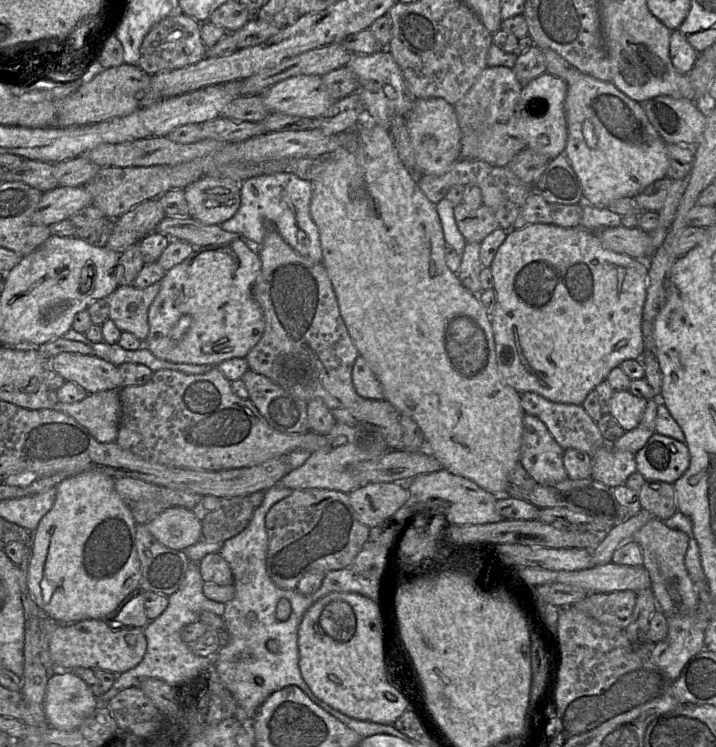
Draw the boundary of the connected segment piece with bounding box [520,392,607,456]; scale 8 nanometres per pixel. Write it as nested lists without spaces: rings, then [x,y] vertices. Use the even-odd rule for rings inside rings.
[[[534,392],[520,393],[520,399],[524,412],[539,418],[563,449],[577,449],[592,456],[598,448],[607,443],[597,423],[582,405],[555,403]]]

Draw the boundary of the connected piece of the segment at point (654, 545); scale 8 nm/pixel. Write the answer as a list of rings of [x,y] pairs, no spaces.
[[[652,517],[636,534],[643,554],[643,566],[651,579],[651,589],[657,606],[666,615],[692,614],[698,605],[698,588],[691,579],[685,566],[685,553],[688,548],[688,536],[676,529],[671,529],[665,523]]]

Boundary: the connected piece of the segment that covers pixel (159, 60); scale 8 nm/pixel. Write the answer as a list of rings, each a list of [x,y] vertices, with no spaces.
[[[179,11],[163,18],[148,31],[140,46],[138,66],[152,75],[195,64],[207,55],[201,38],[201,23]]]

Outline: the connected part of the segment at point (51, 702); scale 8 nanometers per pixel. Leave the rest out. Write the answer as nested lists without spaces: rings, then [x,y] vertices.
[[[55,668],[50,674],[44,698],[44,711],[50,726],[72,730],[97,707],[98,699],[75,673]]]

